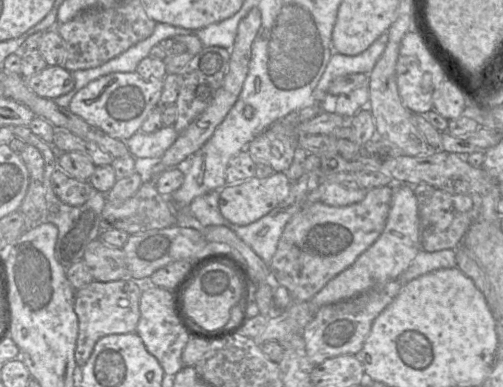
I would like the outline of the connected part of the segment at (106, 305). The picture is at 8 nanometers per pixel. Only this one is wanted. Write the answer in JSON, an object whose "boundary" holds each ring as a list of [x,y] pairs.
{"boundary":[[[132,278],[109,282],[93,280],[87,286],[75,291],[74,311],[78,318],[75,362],[78,367],[85,365],[100,338],[106,335],[135,332],[140,319],[141,293]]]}

